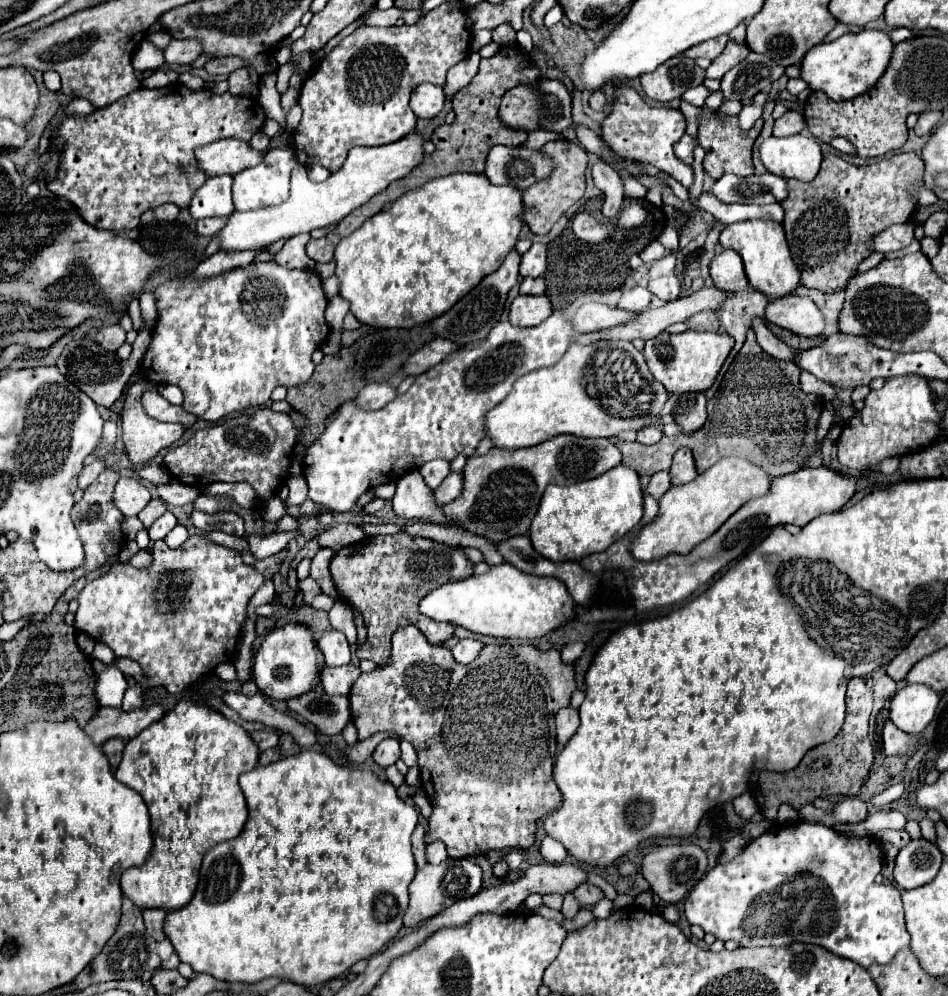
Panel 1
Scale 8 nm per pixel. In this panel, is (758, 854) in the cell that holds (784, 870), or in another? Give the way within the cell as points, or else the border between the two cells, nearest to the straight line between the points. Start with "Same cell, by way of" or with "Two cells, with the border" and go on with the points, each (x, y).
Same cell, by way of (776, 861)

